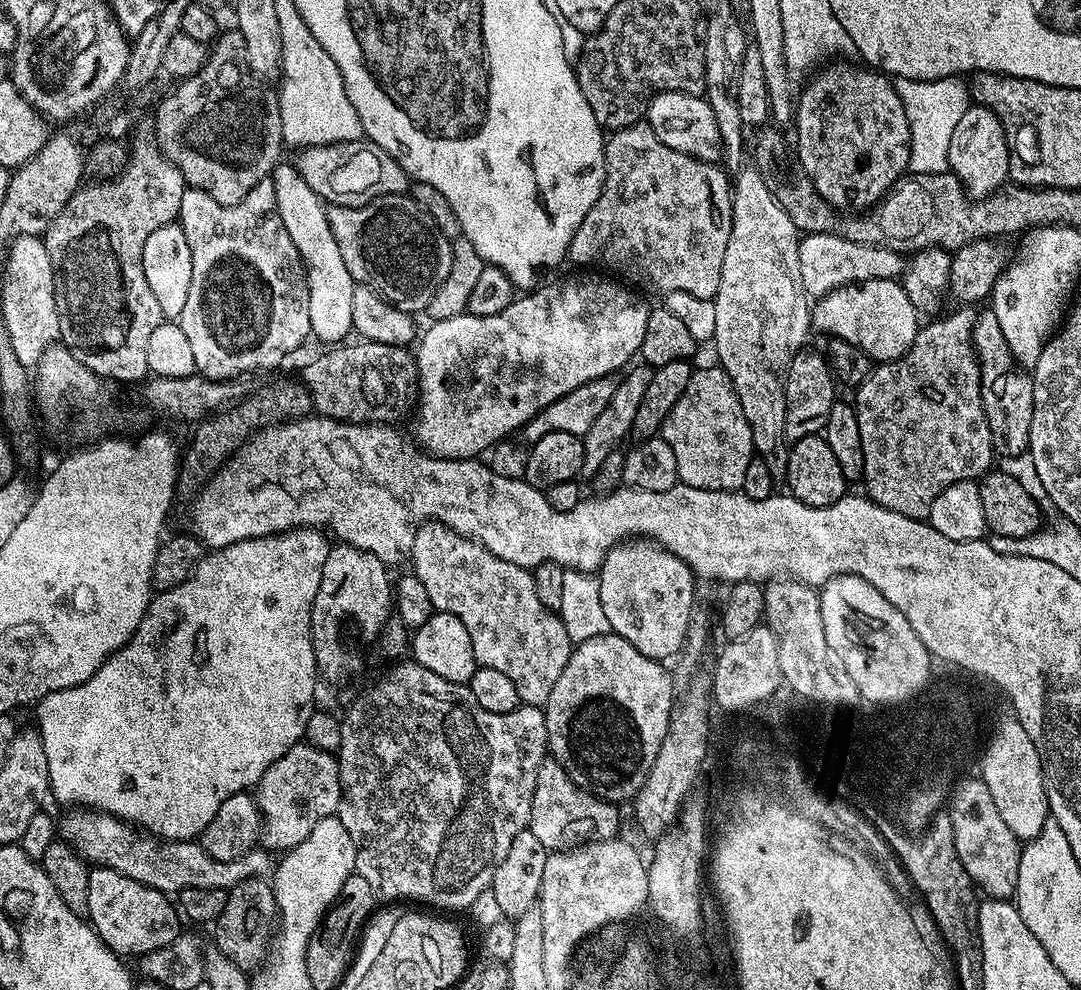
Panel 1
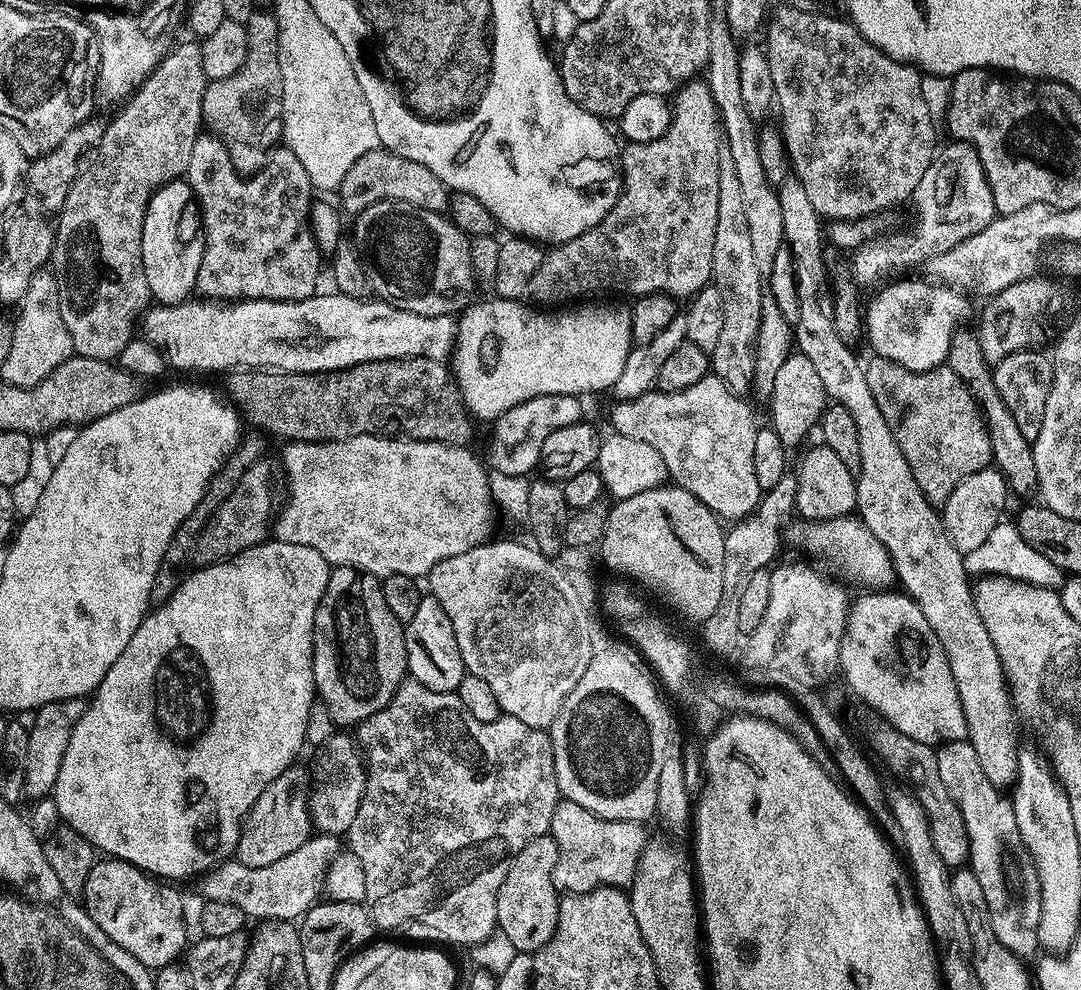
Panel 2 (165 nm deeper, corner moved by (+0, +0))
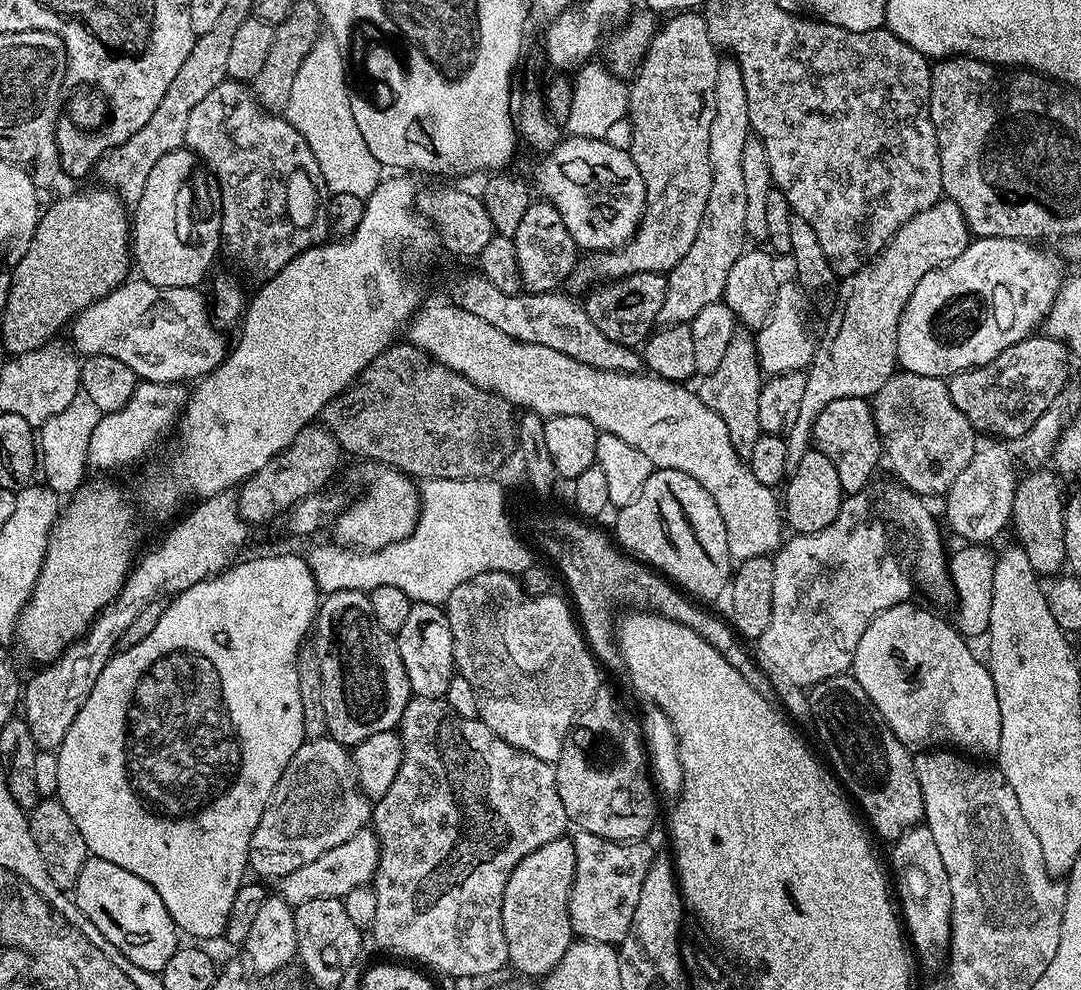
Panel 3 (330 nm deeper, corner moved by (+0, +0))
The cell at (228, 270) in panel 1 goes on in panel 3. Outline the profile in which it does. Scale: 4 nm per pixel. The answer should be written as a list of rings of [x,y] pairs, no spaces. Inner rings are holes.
[[[225,78],[221,84],[214,86],[214,90],[210,90],[210,94],[206,94],[206,98],[202,98],[202,102],[198,102],[198,106],[194,106],[194,110],[190,110],[184,142],[188,151],[203,163],[204,160],[208,163],[220,187],[218,235],[223,255],[228,255],[238,267],[267,278],[282,270],[307,248],[314,248],[329,239],[330,193],[310,146],[306,146],[306,138],[302,138],[302,134],[298,134],[283,115],[265,112],[241,81]]]

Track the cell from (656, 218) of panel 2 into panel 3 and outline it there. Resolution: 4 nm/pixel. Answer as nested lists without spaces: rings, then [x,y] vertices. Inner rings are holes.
[[[681,10],[665,20],[668,21],[661,28],[659,25],[652,41],[648,43],[648,49],[644,51],[644,58],[640,67],[635,69],[628,89],[626,116],[633,130],[630,151],[634,166],[638,166],[638,174],[642,174],[646,190],[644,219],[636,235],[624,247],[614,248],[611,252],[581,255],[576,261],[576,269],[568,276],[566,288],[569,293],[584,294],[593,286],[621,280],[623,276],[632,276],[636,272],[667,274],[674,266],[678,266],[678,262],[682,262],[682,258],[686,258],[686,250],[690,250],[694,238],[698,238],[698,226],[702,226],[706,202],[710,198],[710,122],[714,122],[714,86],[721,57],[716,56],[717,45],[712,43],[699,11]]]

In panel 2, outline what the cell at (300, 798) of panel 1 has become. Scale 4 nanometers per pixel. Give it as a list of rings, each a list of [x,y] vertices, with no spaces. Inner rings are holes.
[[[338,730],[328,739],[325,756],[320,756],[316,760],[316,765],[311,765],[310,776],[310,795],[308,798],[308,813],[312,816],[312,826],[317,833],[327,834],[339,837],[341,834],[347,834],[350,830],[350,822],[354,822],[354,817],[358,815],[358,806],[362,802],[362,794],[366,786],[368,773],[364,757],[353,737],[348,736],[347,731]]]

